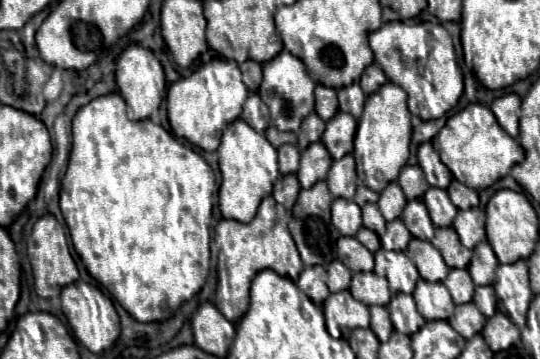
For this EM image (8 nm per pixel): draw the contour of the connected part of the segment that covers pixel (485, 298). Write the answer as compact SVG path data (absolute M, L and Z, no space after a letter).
M477 286L477 288L475 288L473 302L475 302L475 306L481 310L481 314L485 314L487 318L493 316L493 314L495 314L495 306L497 306L493 286Z

